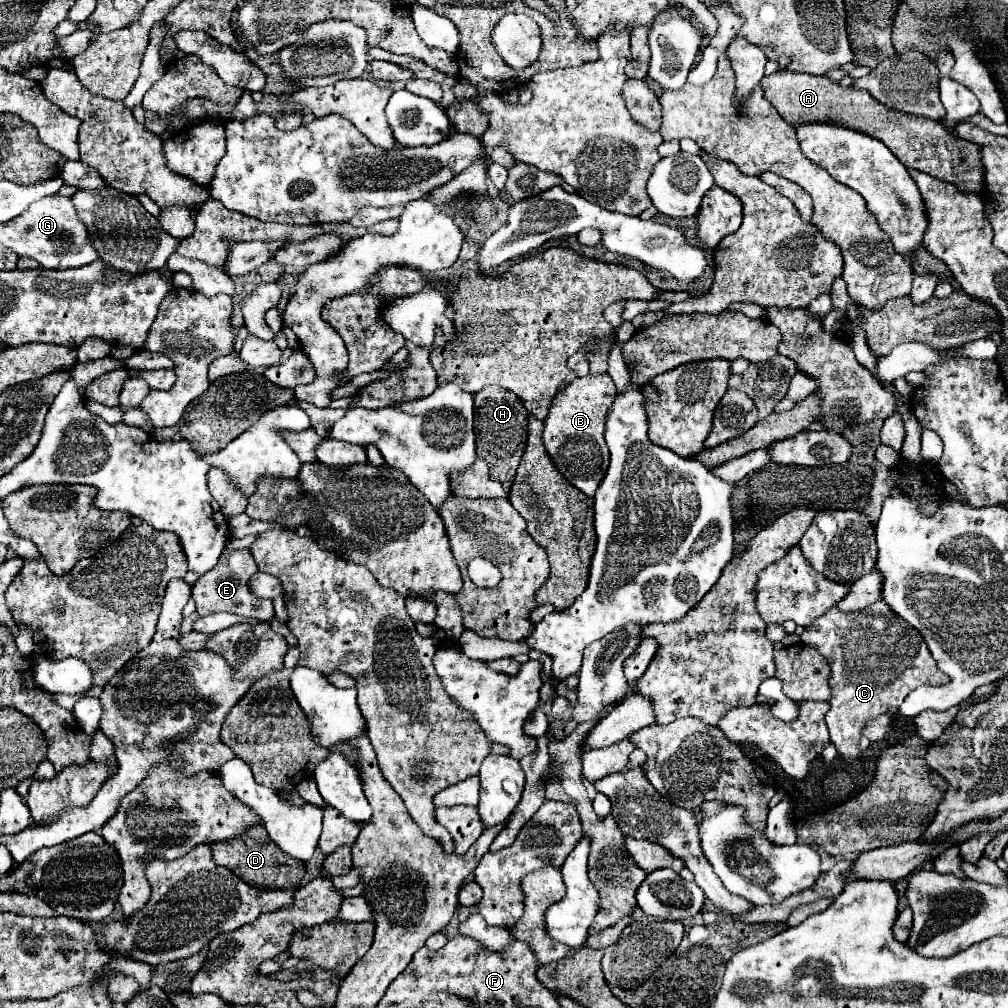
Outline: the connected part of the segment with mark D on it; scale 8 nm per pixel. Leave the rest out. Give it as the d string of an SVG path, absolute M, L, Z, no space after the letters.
M251 826L249 830L241 832L239 836L223 842L213 842L213 860L217 866L225 866L233 870L243 882L249 882L249 886L259 886L259 888L289 888L289 886L299 886L303 876L305 876L305 864L301 860L291 858L285 854L265 832L263 826Z

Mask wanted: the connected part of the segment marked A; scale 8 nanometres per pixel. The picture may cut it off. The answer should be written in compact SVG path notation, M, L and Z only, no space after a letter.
M781 70L765 76L761 80L761 86L765 90L765 98L769 98L769 102L791 126L797 126L801 122L833 122L851 130L859 130L881 140L907 168L917 168L933 178L951 182L961 192L973 192L981 196L981 192L985 190L981 148L951 134L941 122L891 110L887 106L881 106L875 98L871 100L869 92L853 86L841 86L823 76Z

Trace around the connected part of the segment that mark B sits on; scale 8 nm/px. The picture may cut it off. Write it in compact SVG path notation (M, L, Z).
M609 374L575 378L565 390L561 390L561 394L557 394L557 398L553 398L545 418L543 442L547 454L555 462L557 470L589 498L595 496L595 490L605 478L605 470L609 466L609 450L603 440L603 432L605 418L615 396L615 384Z

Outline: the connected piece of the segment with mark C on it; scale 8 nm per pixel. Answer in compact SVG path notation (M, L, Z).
M877 600L859 612L841 612L831 608L805 628L801 640L805 646L819 650L831 666L831 708L825 714L825 722L839 756L853 766L857 766L861 758L861 750L857 746L861 726L865 726L871 716L897 708L911 690L923 684L941 686L949 682L949 678L937 670L919 630L903 618L897 618L883 600Z

